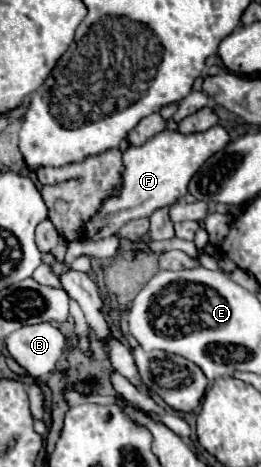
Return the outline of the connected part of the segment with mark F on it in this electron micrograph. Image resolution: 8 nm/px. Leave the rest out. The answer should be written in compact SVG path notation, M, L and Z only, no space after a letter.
M214 125L202 133L180 133L164 129L156 133L146 145L130 147L124 153L124 173L122 173L122 193L120 197L110 197L102 203L102 209L86 223L86 237L96 241L120 231L132 219L150 217L154 209L174 205L188 193L188 183L192 175L202 167L202 163L224 149L230 135L224 127Z

